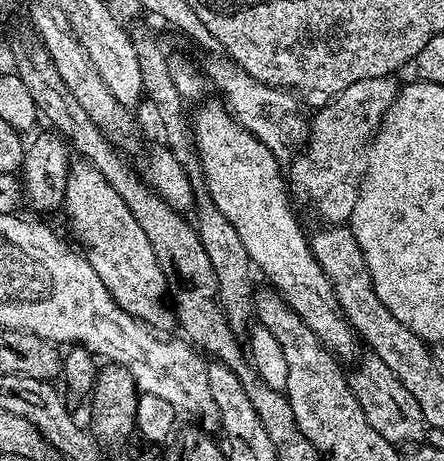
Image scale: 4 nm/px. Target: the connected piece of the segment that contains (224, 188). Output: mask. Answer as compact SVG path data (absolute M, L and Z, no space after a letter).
M215 100L201 105L195 122L193 118L193 139L208 192L217 210L237 230L252 265L263 271L267 279L264 281L283 295L284 302L313 330L324 348L345 362L356 355L357 333L343 317L333 286L311 252L308 237L303 237L302 226L295 221L289 184L284 169L283 172L279 169L281 161Z

